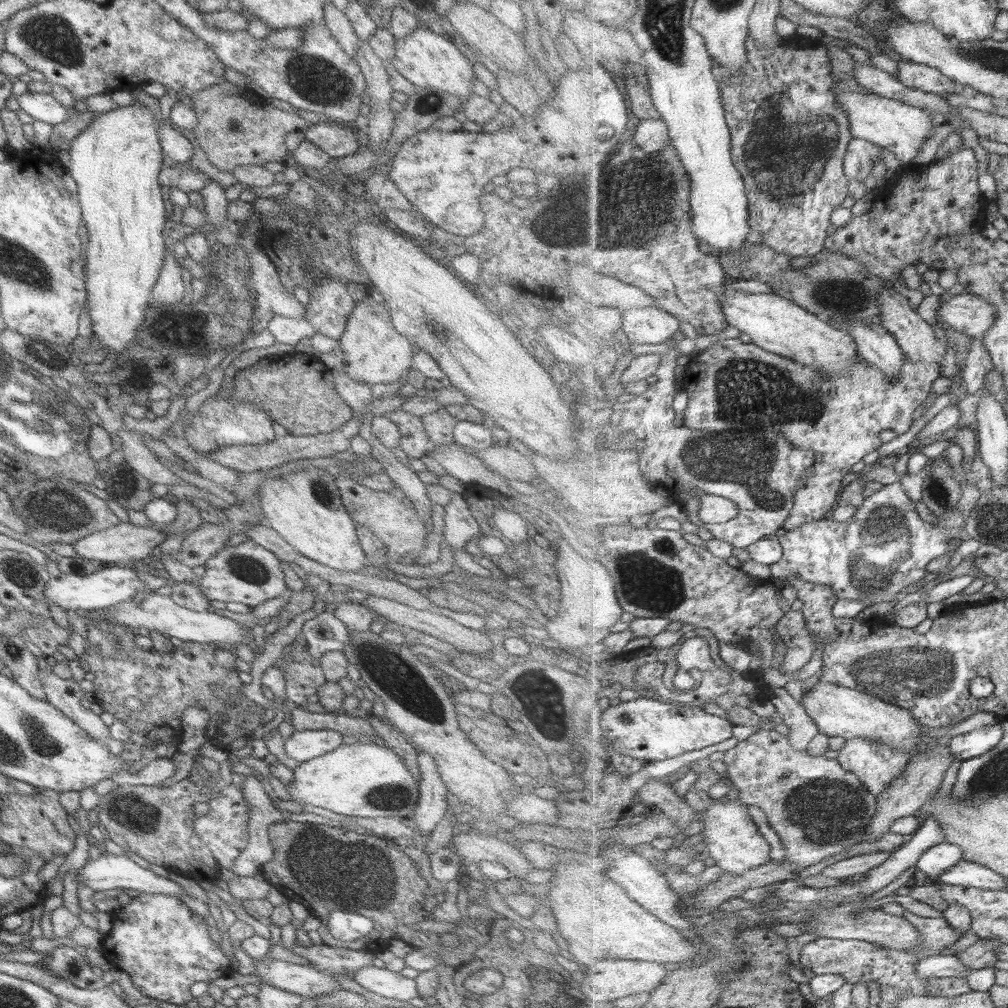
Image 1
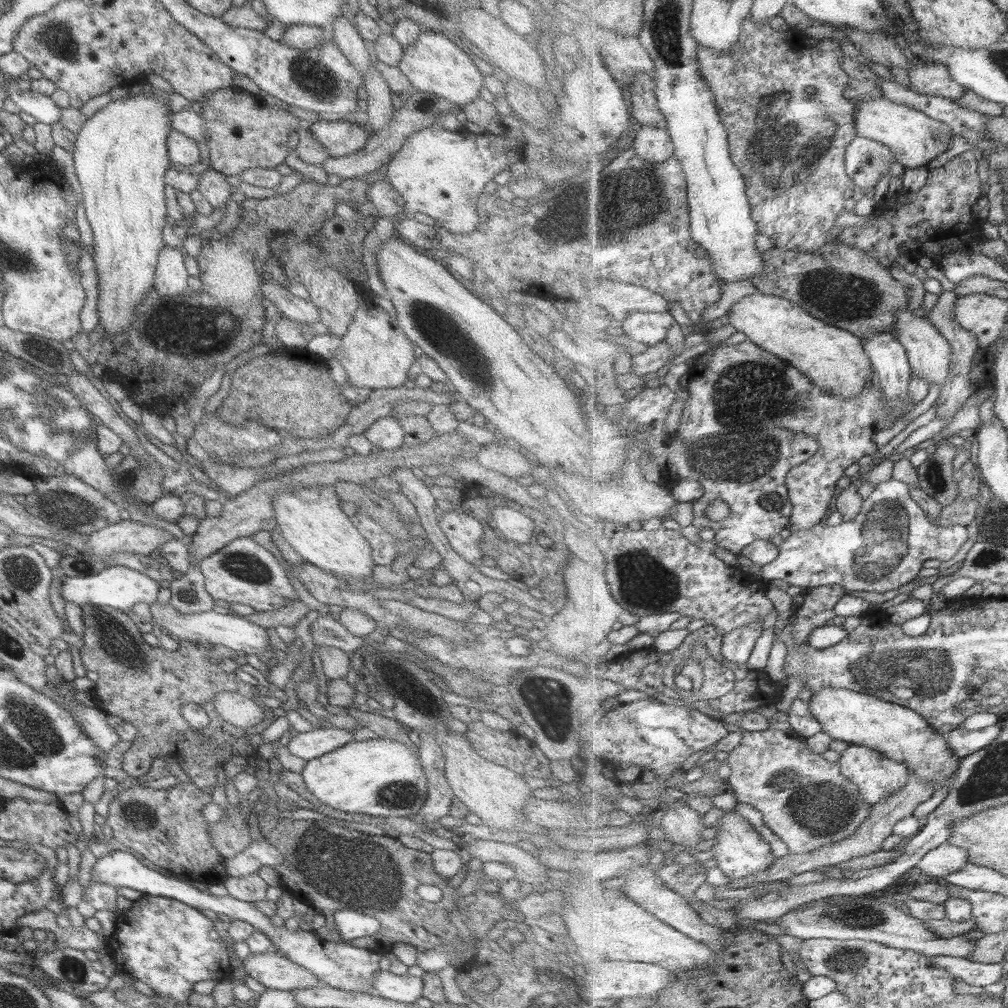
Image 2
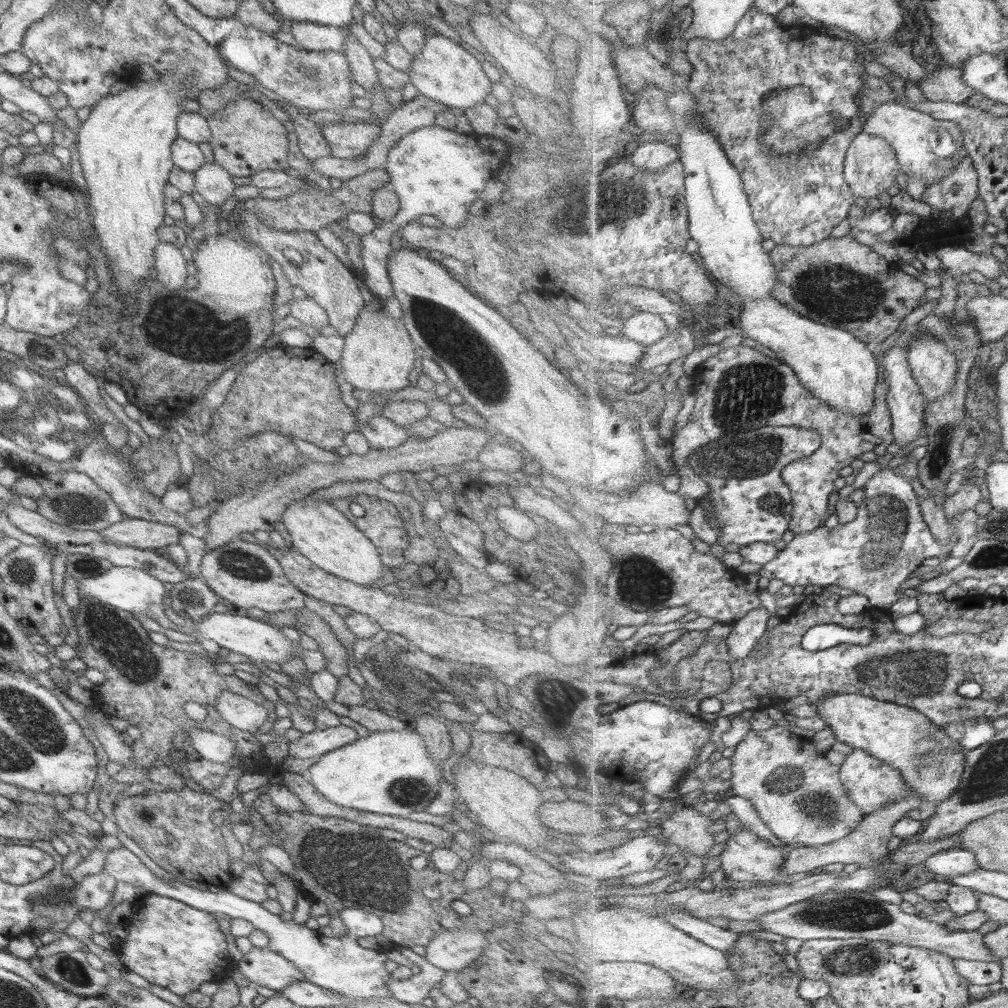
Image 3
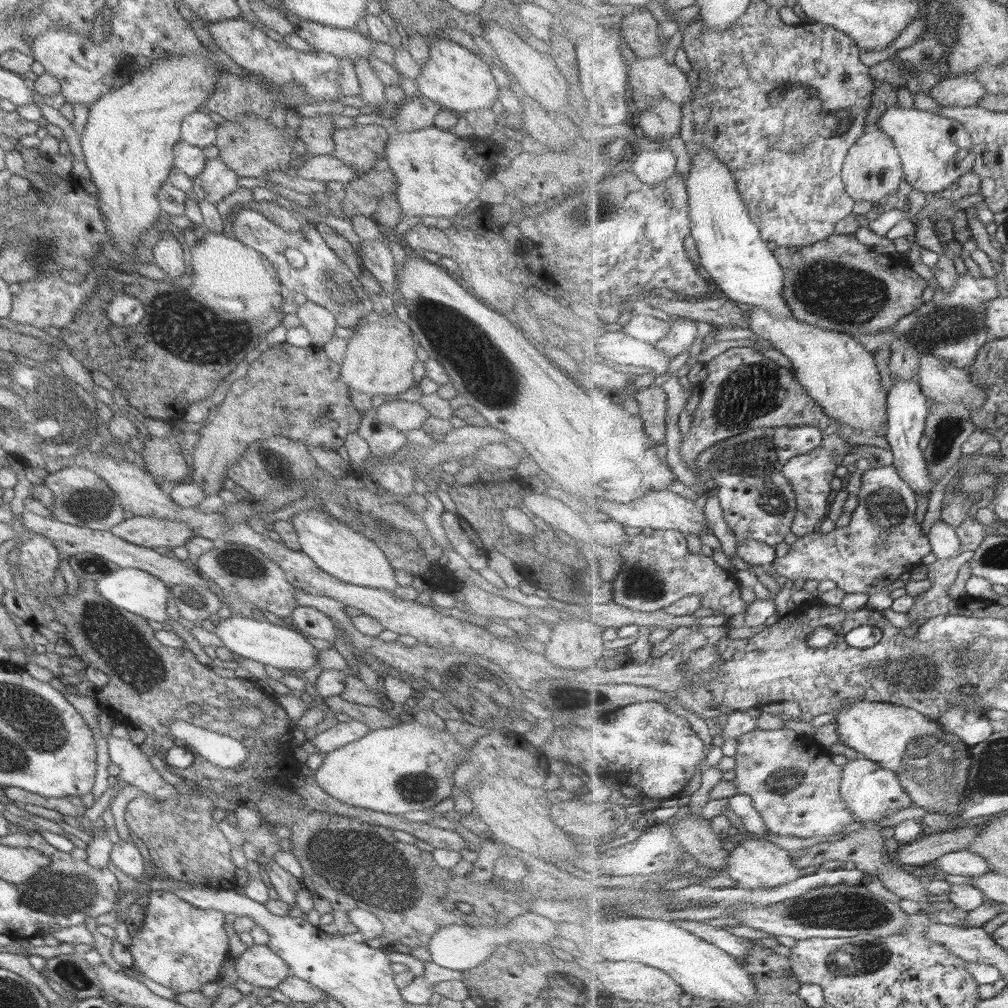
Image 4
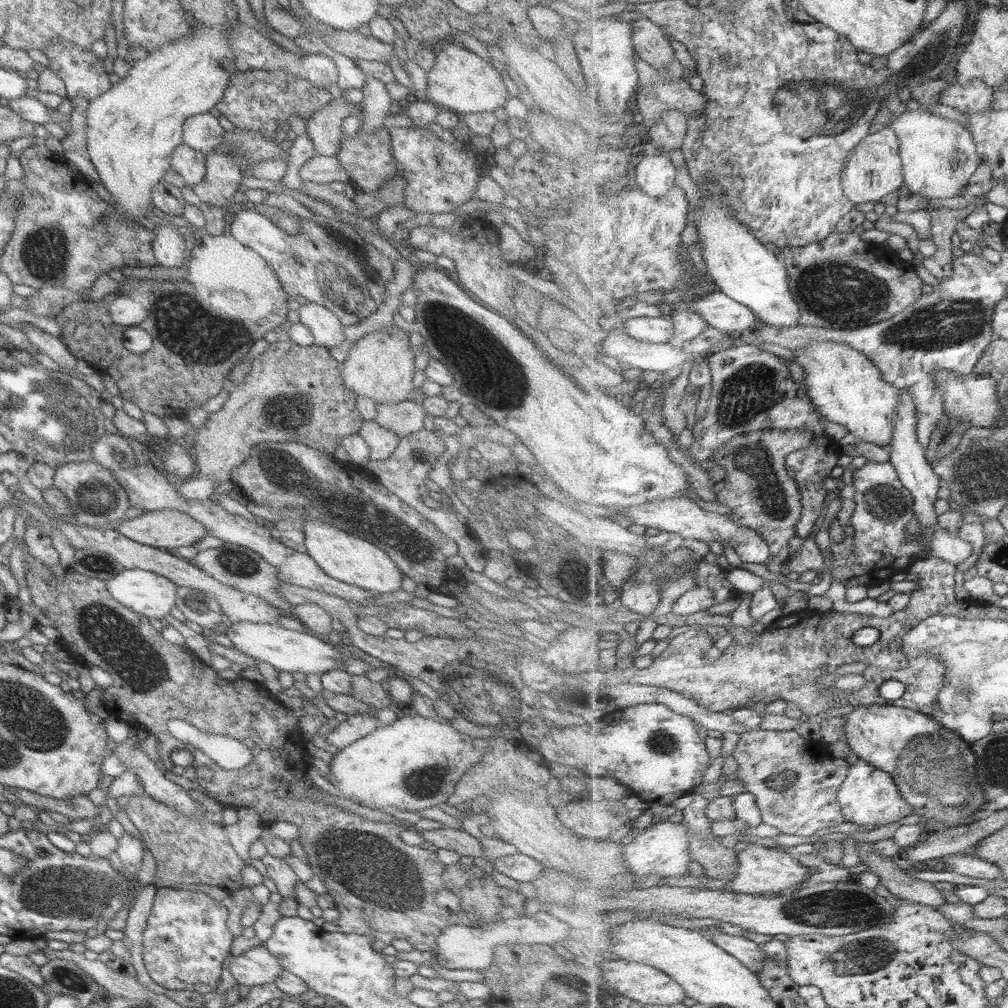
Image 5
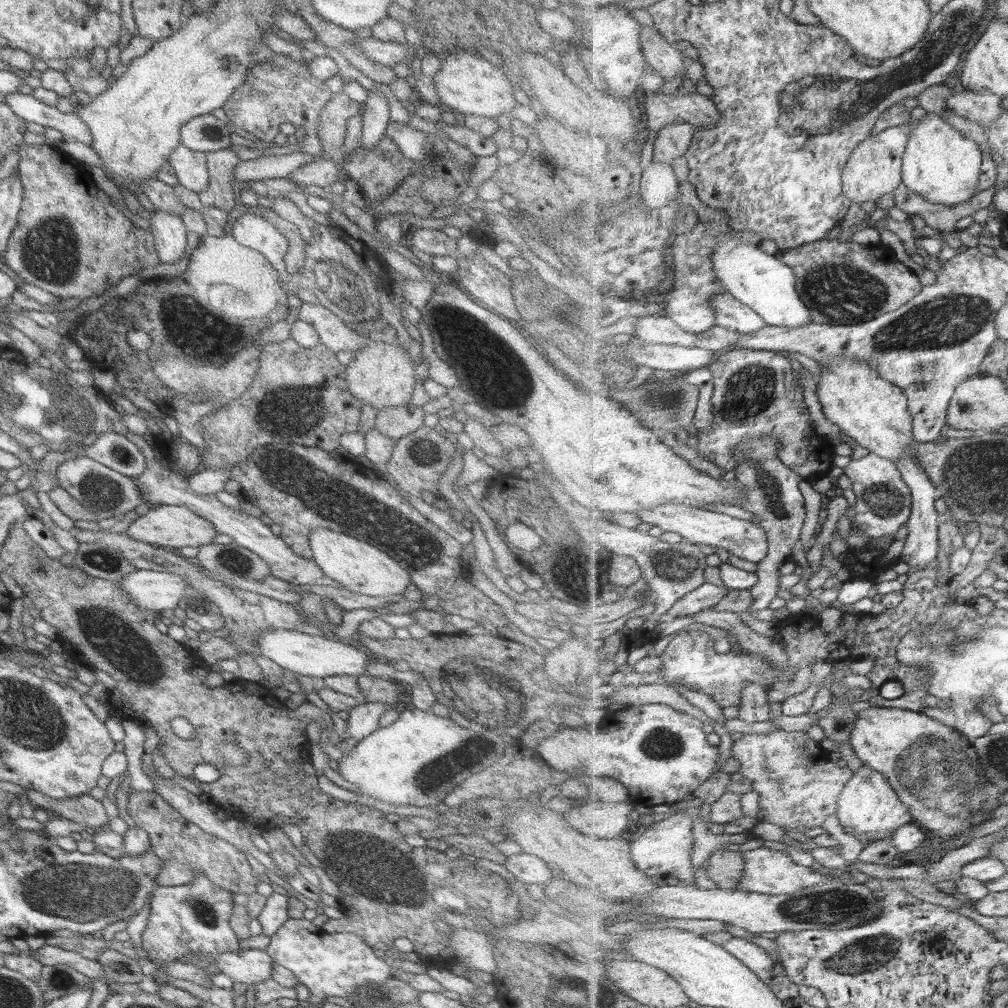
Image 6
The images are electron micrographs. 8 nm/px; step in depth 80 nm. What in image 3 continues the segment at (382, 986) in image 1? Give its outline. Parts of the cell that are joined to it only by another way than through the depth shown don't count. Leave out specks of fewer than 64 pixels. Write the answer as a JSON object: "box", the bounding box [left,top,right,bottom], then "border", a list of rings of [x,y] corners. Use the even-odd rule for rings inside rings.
{"box":[387,962,446,1004],"border":[[[423,962],[421,970],[405,980],[389,979],[387,985],[390,996],[402,1003],[417,1004],[428,997],[428,992],[434,984],[438,984],[446,972]]]}

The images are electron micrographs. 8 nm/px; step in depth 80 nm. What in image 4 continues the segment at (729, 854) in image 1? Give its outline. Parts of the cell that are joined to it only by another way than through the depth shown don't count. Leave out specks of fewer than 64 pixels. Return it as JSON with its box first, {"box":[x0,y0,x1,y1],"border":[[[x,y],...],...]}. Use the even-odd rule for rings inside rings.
{"box":[725,835,805,890],"border":[[[744,835],[737,839],[738,846],[731,851],[725,872],[737,882],[737,886],[747,890],[777,888],[805,876],[803,869],[794,863],[790,851],[779,848],[773,842],[767,842],[764,839],[754,839],[751,835]]]}

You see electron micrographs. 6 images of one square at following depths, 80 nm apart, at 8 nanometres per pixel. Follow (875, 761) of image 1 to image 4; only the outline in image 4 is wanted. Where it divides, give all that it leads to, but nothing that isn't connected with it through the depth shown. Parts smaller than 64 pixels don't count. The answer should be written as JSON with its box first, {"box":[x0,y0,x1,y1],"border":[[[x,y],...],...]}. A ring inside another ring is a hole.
{"box":[841,756,913,823],"border":[[[860,756],[857,760],[848,761],[843,768],[841,797],[847,803],[847,809],[851,809],[851,813],[857,817],[858,823],[891,817],[913,804],[911,796],[901,785],[899,775],[883,768],[883,765]]]}

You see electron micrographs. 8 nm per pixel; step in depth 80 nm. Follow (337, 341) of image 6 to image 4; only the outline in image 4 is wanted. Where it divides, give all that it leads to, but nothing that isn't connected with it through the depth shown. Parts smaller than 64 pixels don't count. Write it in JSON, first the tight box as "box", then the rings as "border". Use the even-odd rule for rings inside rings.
{"box":[294,299,336,348],"border":[[[299,299],[298,309],[294,314],[299,318],[299,325],[309,334],[310,346],[321,348],[334,336],[336,322],[325,308]]]}

